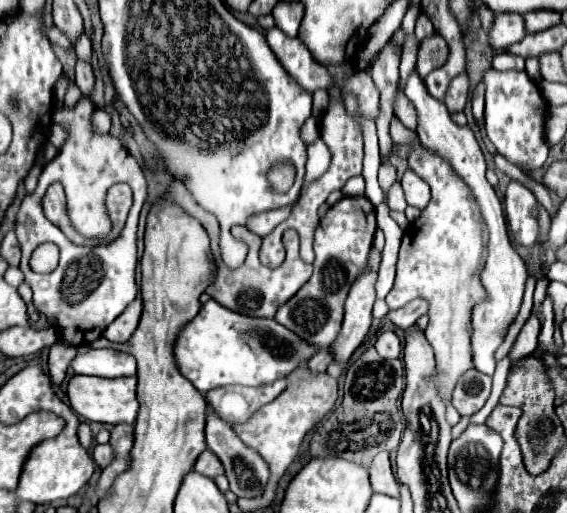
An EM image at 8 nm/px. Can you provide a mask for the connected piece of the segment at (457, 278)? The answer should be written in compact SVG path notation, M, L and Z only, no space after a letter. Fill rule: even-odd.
M415 144L409 156L409 168L413 168L413 172L429 184L431 202L405 230L397 260L395 284L385 300L391 310L397 310L413 298L427 298L427 340L435 350L441 396L449 402L455 380L473 366L471 310L475 302L485 296L485 290L479 284L479 274L487 258L487 250L483 252L485 222L467 184L431 150Z

